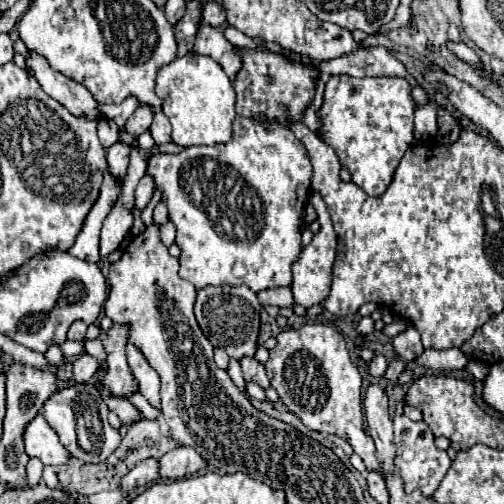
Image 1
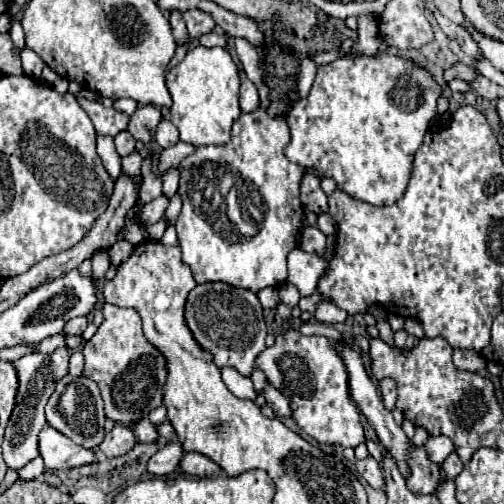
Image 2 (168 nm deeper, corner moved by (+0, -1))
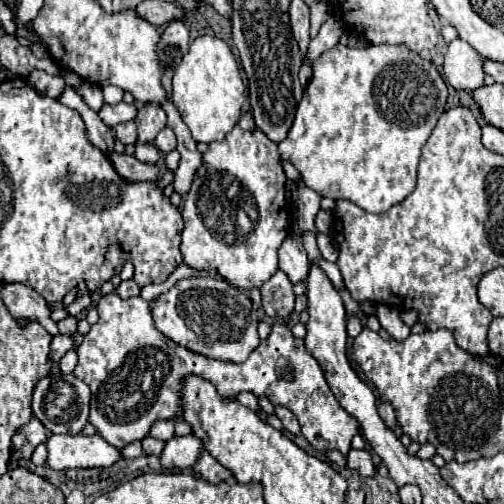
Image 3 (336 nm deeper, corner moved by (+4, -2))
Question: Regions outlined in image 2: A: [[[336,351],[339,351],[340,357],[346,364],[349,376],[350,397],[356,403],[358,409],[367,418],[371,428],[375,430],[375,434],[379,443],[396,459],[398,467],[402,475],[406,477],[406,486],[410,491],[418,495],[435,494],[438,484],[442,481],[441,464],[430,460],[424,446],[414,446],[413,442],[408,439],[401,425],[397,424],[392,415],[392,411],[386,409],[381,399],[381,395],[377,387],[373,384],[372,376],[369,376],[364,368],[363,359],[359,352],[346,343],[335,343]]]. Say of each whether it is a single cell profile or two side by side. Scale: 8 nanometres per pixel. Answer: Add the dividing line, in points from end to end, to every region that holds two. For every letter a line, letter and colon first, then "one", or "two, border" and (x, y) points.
A: two, border (410, 440), (405, 457), (405, 464), (408, 468), (406, 478)

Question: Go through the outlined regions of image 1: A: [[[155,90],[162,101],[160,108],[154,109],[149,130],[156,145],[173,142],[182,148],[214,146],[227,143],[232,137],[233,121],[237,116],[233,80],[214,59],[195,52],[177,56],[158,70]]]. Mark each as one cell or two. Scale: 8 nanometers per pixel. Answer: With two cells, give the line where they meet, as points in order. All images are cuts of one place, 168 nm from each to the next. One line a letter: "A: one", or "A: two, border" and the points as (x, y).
A: two, border (160, 108), (170, 123), (172, 141)

